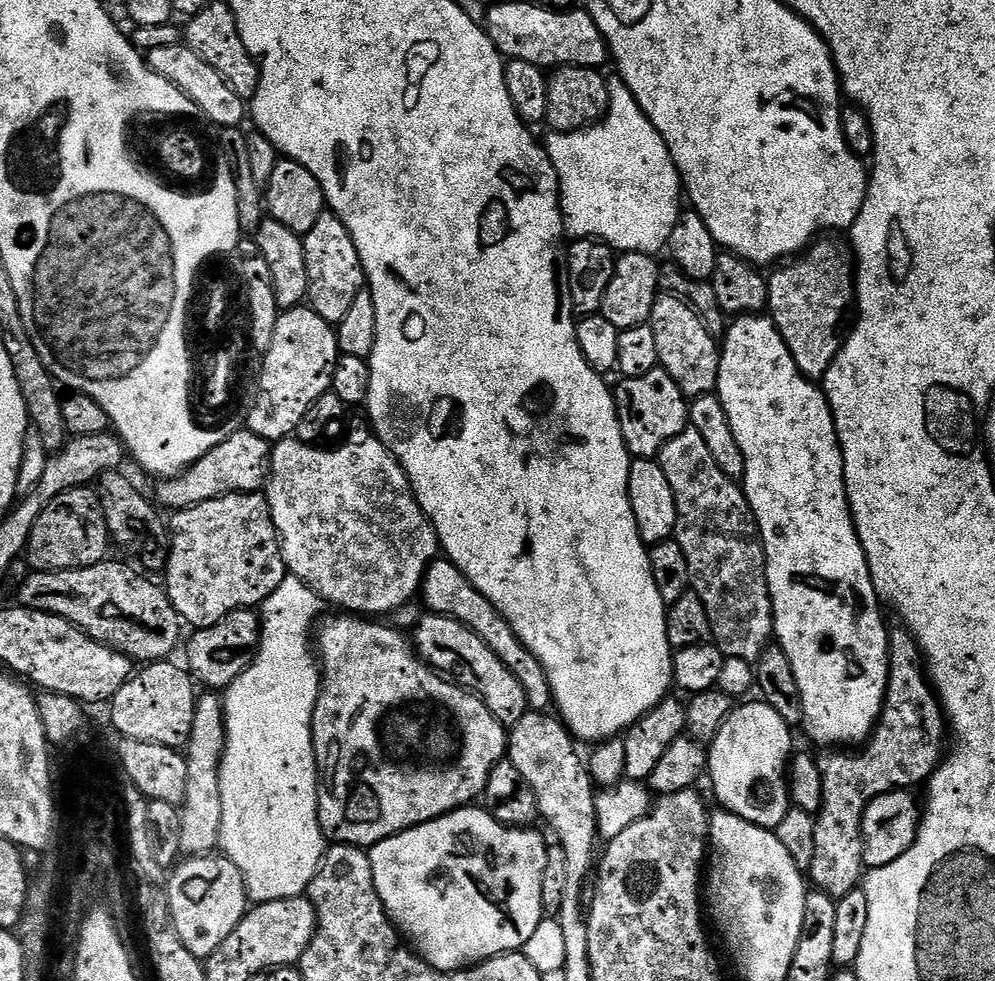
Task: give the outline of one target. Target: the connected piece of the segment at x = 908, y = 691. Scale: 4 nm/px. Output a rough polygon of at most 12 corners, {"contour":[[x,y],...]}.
{"contour":[[907,628],[862,750],[819,757],[813,889],[840,902],[866,868],[868,804],[929,780],[946,717]]}

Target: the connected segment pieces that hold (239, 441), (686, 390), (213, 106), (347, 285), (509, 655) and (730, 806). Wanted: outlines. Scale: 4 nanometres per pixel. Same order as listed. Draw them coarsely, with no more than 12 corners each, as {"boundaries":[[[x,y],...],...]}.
{"boundaries":[[[230,434],[155,499],[193,508],[230,492],[260,492],[273,445]],[[661,294],[660,367],[685,398],[713,395],[721,345],[686,302]],[[187,43],[146,53],[209,125],[239,128],[245,100]],[[326,210],[302,239],[307,303],[343,324],[366,288],[354,238]],[[447,558],[419,595],[429,613],[474,630],[526,690],[531,711],[553,707],[542,662]],[[733,707],[707,775],[727,811],[776,829],[790,807],[793,729]]]}

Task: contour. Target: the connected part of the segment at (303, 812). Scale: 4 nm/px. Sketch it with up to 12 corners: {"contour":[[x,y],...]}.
{"contour":[[297,576],[223,693],[219,847],[249,901],[324,861],[312,741],[325,611]]}

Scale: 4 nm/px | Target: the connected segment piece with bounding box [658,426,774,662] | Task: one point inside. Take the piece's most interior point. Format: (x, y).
(715, 525)

